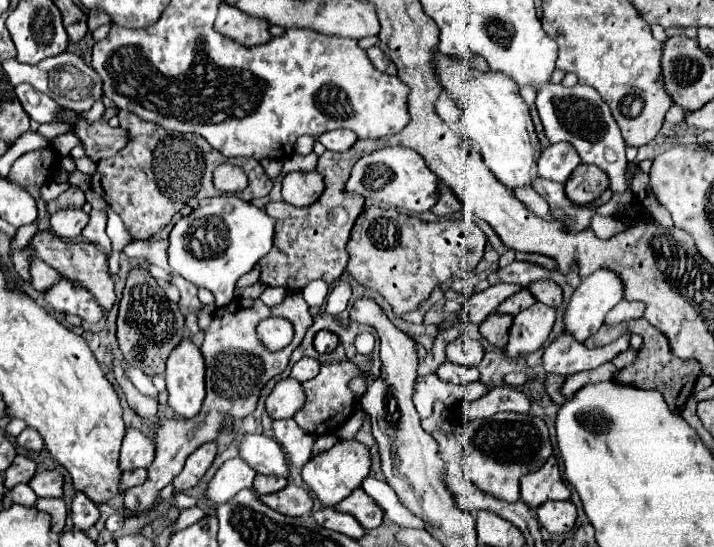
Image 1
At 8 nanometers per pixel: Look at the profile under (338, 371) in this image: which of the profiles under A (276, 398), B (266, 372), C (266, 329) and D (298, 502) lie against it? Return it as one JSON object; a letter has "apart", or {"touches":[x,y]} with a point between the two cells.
{"A":{"touches":[304,400]},"B":"apart","C":"apart","D":"apart"}

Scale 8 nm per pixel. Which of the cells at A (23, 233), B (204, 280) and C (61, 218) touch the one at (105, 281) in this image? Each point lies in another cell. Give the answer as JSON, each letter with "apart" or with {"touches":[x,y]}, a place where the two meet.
{"A":{"touches":[26,245]},"B":"apart","C":{"touches":[62,238]}}

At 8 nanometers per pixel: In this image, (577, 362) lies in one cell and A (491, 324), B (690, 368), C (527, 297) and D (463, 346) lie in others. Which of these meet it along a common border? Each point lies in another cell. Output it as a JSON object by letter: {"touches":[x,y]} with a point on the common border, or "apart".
{"A":"apart","B":{"touches":[608,343]},"C":"apart","D":"apart"}

